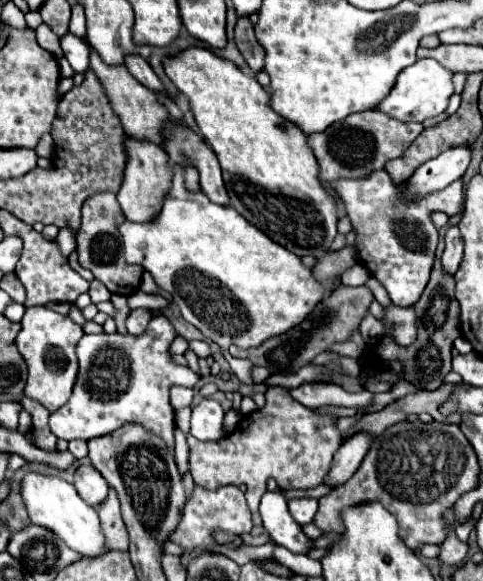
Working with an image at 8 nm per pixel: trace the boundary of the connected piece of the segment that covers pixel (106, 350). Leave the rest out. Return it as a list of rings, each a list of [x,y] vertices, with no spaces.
[[[155,315],[149,321],[147,331],[139,337],[135,337],[131,333],[127,333],[127,335],[121,335],[121,333],[83,335],[83,339],[77,345],[79,375],[75,379],[73,395],[59,411],[51,413],[51,417],[49,417],[51,431],[59,439],[65,439],[65,441],[95,439],[99,435],[111,435],[113,431],[117,431],[125,423],[137,423],[137,425],[147,427],[147,431],[161,435],[163,441],[167,443],[167,447],[171,447],[171,451],[173,451],[173,445],[175,445],[175,439],[173,439],[175,411],[169,403],[169,389],[173,385],[197,385],[199,383],[199,377],[189,367],[183,367],[171,359],[169,347],[173,343],[173,339],[175,339],[175,329],[165,315]]]

